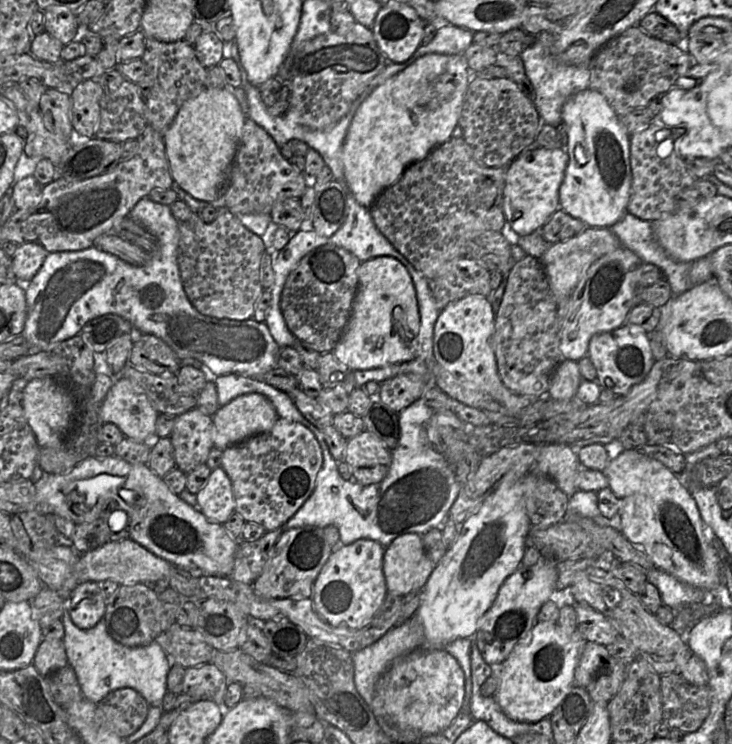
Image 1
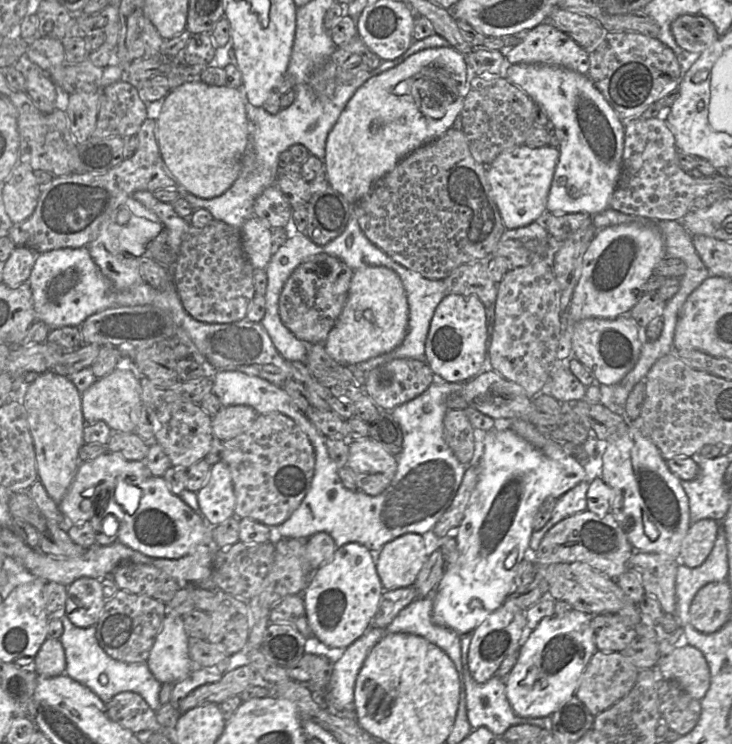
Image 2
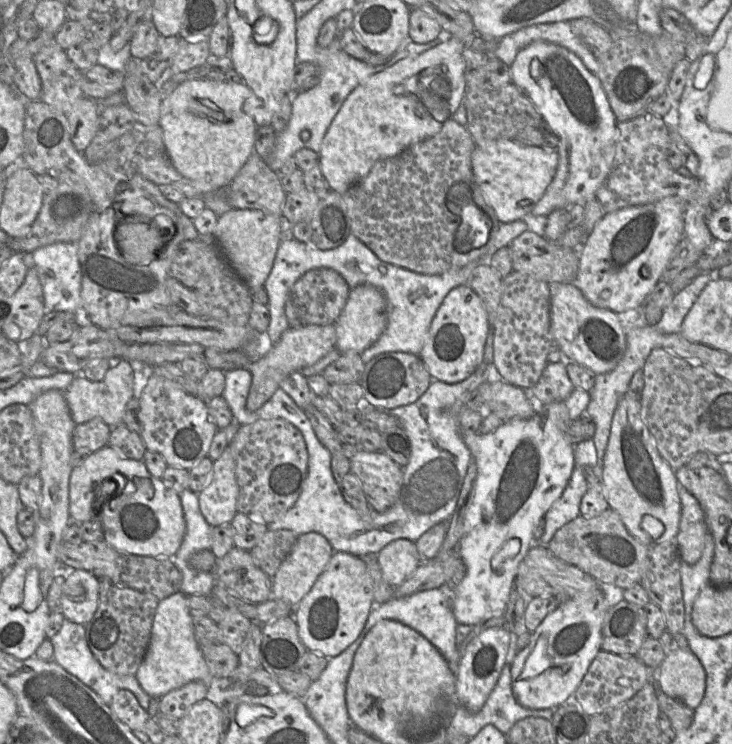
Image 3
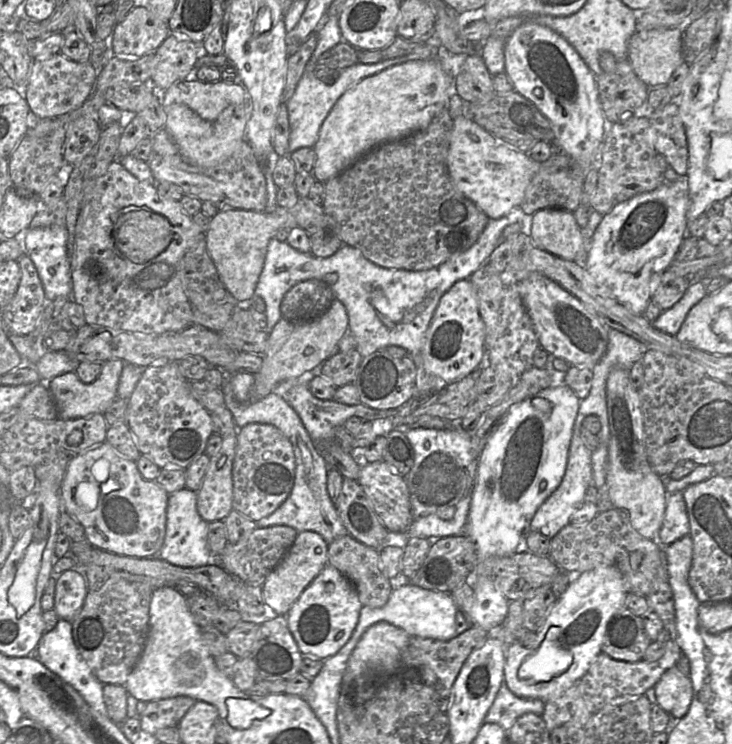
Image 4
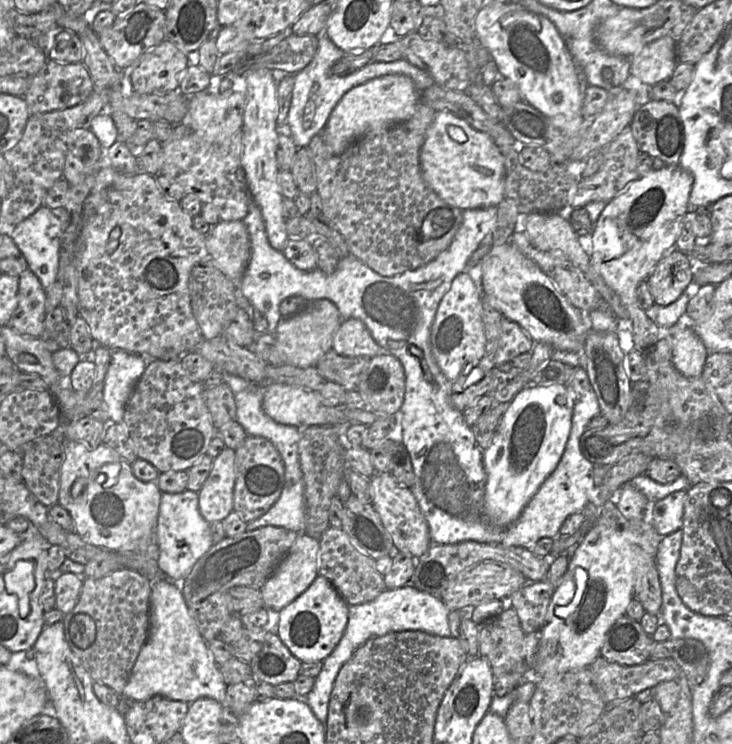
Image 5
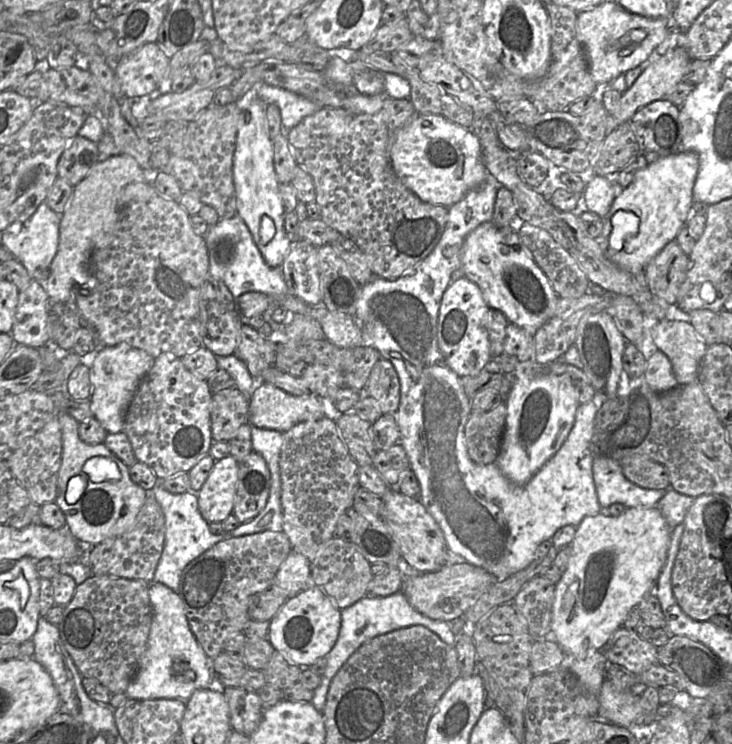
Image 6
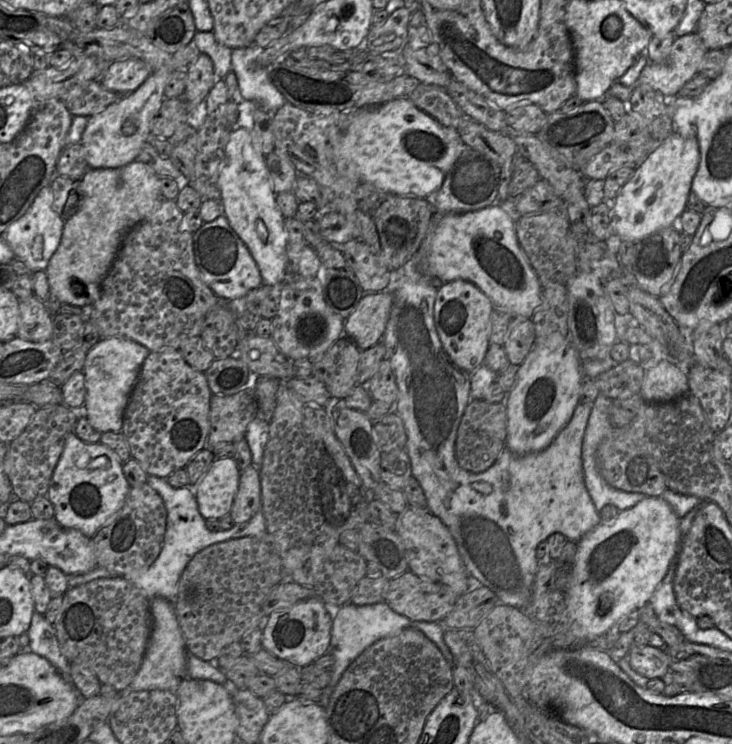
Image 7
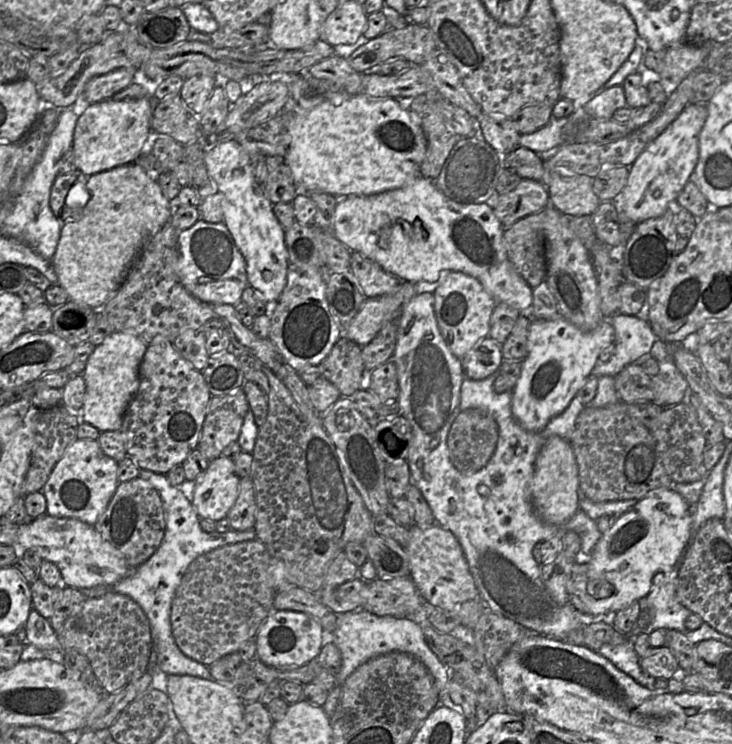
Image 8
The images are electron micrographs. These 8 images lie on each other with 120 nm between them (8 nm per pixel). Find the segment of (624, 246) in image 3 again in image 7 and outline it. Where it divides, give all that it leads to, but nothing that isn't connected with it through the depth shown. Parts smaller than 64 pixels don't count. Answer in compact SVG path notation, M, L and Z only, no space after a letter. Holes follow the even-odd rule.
M675 131L657 143L635 166L631 178L611 203L613 234L617 234L623 241L636 242L658 230L673 226L675 220L687 209L686 203L699 158L696 137L684 138Z

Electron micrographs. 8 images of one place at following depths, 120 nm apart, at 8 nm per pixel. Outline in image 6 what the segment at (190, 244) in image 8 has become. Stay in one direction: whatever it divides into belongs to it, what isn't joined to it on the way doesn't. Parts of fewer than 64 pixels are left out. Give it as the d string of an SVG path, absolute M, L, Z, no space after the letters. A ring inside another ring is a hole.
M240 216L220 219L215 225L210 226L205 235L201 236L204 237L208 251L209 274L222 281L235 299L250 291L265 293L269 296L289 293L281 266L270 267L265 263L251 232Z

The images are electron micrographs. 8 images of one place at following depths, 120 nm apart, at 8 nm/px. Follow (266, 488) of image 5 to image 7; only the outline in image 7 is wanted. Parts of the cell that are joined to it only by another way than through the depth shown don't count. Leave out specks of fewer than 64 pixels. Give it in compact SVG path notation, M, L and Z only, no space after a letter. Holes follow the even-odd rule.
M251 464L240 470L239 487L230 515L234 523L250 520L261 509L261 483L259 468Z

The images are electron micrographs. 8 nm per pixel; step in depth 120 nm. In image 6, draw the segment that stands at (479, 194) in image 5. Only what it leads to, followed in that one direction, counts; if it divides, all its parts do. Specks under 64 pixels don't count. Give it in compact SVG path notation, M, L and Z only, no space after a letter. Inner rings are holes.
M420 114L402 127L390 149L391 166L401 182L422 201L449 208L460 201L472 188L483 183L488 171L482 161L481 145L478 137L469 130L440 115Z

